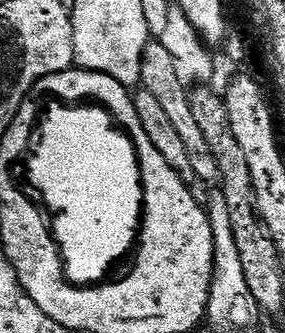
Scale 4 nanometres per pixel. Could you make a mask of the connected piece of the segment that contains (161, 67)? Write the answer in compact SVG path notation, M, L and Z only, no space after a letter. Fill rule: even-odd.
M148 40L145 51L141 55L141 85L142 88L152 92L160 101L162 109L167 112L169 120L173 123L173 128L179 132L179 136L189 150L189 163L193 163L193 171L196 178L201 182L219 180L219 167L217 159L209 151L209 143L205 140L205 134L201 132L199 124L193 120L193 107L189 107L191 98L188 86L181 83L181 78L177 76L177 66L173 64L173 55L169 55L169 50L163 46L162 40Z

